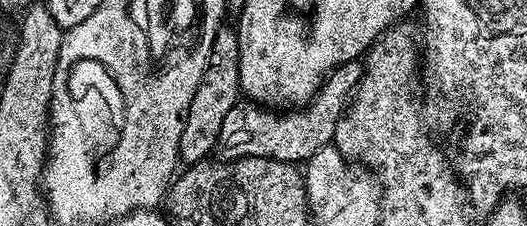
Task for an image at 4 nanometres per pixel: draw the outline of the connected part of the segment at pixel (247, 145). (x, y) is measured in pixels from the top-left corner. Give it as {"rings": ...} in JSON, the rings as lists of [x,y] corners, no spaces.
{"rings":[[[356,59],[340,64],[322,80],[322,88],[310,98],[310,102],[297,109],[286,109],[279,113],[277,110],[253,101],[239,101],[232,109],[228,109],[228,117],[224,117],[224,126],[220,128],[220,137],[216,148],[217,154],[223,160],[264,157],[295,165],[305,164],[306,160],[311,159],[317,151],[333,144],[338,119],[345,111],[350,96],[358,87],[362,69],[363,64]]]}

